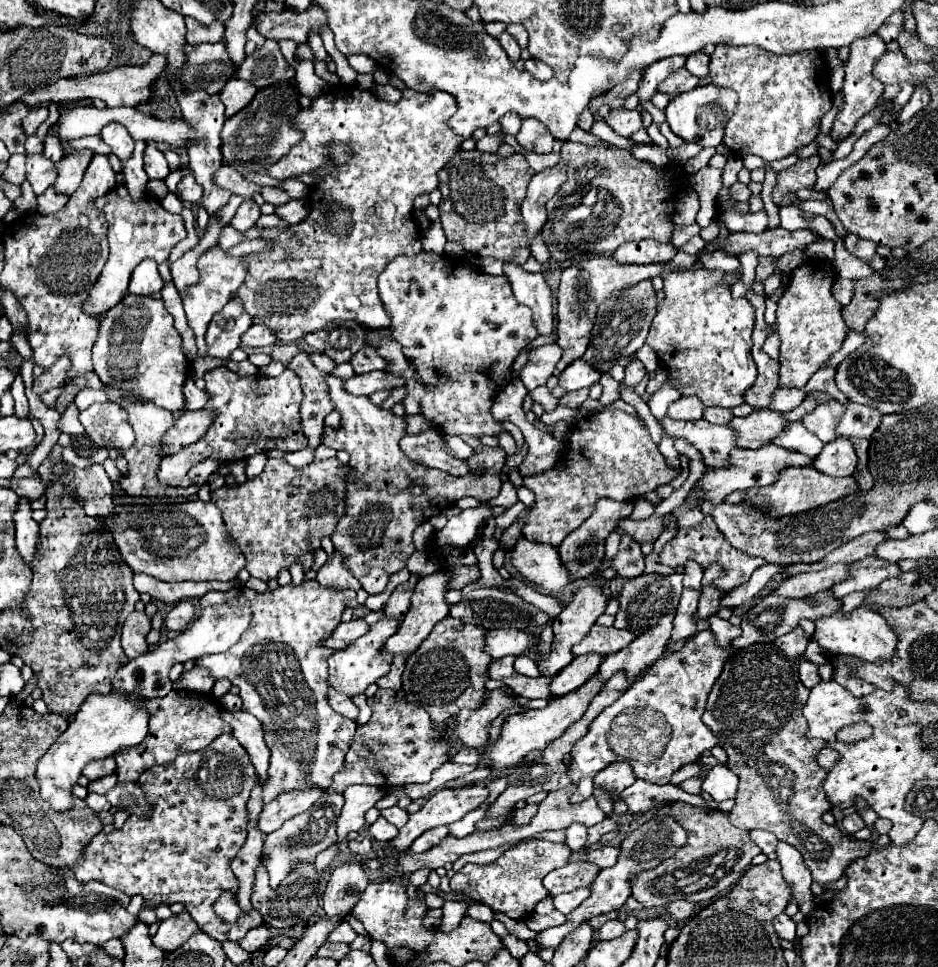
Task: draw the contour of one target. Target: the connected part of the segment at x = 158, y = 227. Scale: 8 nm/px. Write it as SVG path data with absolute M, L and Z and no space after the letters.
M117 184L107 196L97 198L95 206L107 216L107 222L109 222L107 238L109 238L111 252L101 276L97 278L97 284L91 288L91 296L85 302L85 312L93 316L101 316L109 308L117 306L119 300L127 294L131 272L141 260L153 258L157 264L163 264L169 258L169 252L173 250L173 246L179 240L183 240L187 232L183 226L183 218L179 214L167 212L161 206L161 202L149 194L145 194L141 200L131 200L125 184Z

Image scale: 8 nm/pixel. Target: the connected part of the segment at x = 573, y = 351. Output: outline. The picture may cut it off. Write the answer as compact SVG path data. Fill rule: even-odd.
M603 256L593 258L585 266L565 268L561 274L561 284L559 284L559 292L557 292L557 318L559 318L557 344L563 350L563 358L559 360L557 370L563 372L571 362L575 362L577 358L581 358L585 354L589 340L591 340L593 320L597 318L599 306L605 300L609 300L613 292L617 292L621 288L629 288L641 280L653 280L663 270L665 270L665 264L645 264L645 266L617 264L611 258L603 258Z

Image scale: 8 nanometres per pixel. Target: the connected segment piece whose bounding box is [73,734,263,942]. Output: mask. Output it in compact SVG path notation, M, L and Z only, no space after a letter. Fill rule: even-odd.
M223 734L201 752L187 752L185 756L177 756L177 760L169 764L145 770L137 782L149 798L157 798L157 808L149 818L129 816L125 824L111 834L99 832L97 836L93 836L91 844L83 852L83 858L75 866L77 870L73 870L75 878L83 884L99 880L129 896L141 894L145 898L145 906L157 906L161 902L181 902L185 904L185 910L191 914L191 918L199 924L199 928L215 940L239 942L251 928L261 926L263 916L255 908L249 910L249 914L241 912L241 916L233 924L223 924L223 920L217 920L217 914L213 912L213 904L217 902L217 896L221 896L221 892L237 894L239 890L239 882L231 872L231 862L245 844L245 804L257 784L257 776L245 748L231 734Z

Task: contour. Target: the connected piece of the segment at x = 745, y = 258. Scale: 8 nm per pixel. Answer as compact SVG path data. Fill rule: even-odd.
M751 252L751 254L743 254L741 256L741 268L743 268L743 284L747 286L747 290L751 290L751 284L753 284L753 280L755 280L755 264L757 264L757 254L755 252Z

